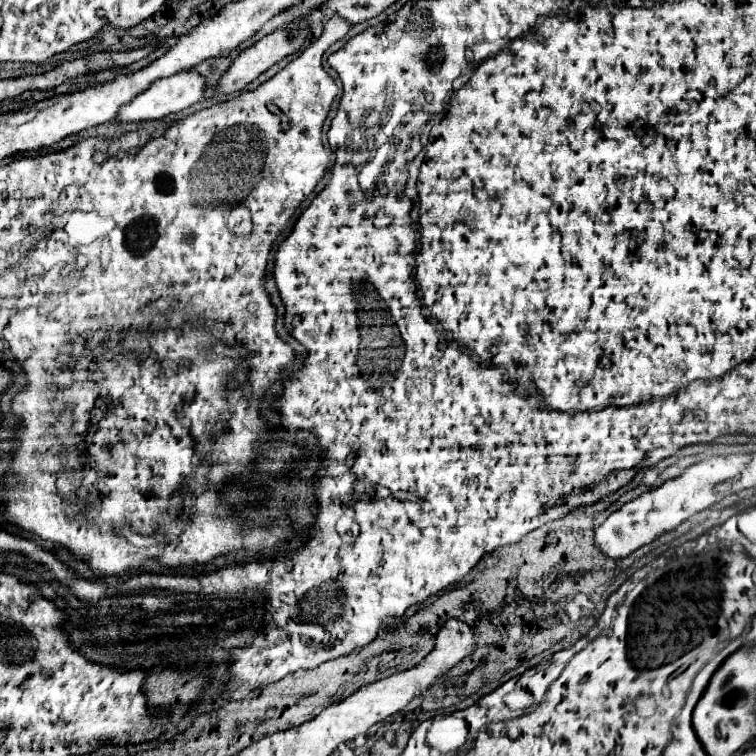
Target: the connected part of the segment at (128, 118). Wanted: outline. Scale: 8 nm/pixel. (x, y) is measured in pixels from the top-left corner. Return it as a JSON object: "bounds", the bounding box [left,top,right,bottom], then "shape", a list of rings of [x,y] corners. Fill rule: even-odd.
{"bounds":[117,71,207,123],"shape":[[[181,71],[175,73],[173,77],[155,81],[145,93],[141,93],[141,97],[137,97],[137,101],[131,101],[129,105],[125,105],[125,109],[117,115],[117,121],[125,121],[125,123],[133,123],[133,121],[147,121],[147,119],[161,119],[169,113],[177,113],[183,111],[199,101],[205,99],[205,89],[207,89],[207,79],[197,73],[197,71]]]}

